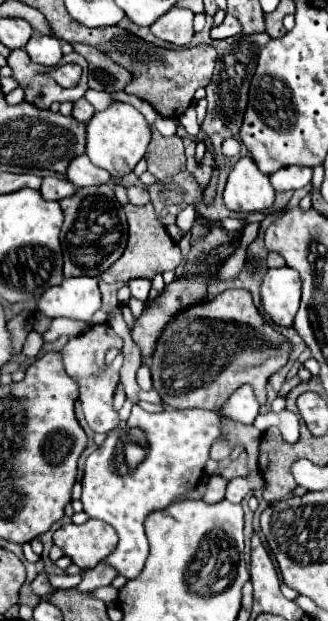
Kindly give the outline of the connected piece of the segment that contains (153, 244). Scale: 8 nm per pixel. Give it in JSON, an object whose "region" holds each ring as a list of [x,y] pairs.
{"region":[[[127,203],[123,209],[127,215],[127,223],[129,223],[129,243],[127,243],[127,249],[125,249],[121,261],[117,261],[117,265],[113,265],[113,269],[105,271],[101,275],[101,279],[105,283],[127,283],[131,279],[139,279],[139,277],[153,279],[159,273],[173,271],[181,261],[181,251],[179,251],[177,243],[171,241],[165,227],[159,223],[159,219],[153,211],[153,205],[151,203],[147,203],[147,205]]]}

